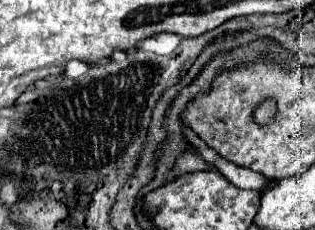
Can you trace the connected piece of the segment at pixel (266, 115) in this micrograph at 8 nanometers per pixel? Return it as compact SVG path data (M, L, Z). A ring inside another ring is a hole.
M268 97L268 101L260 101L260 105L256 105L254 117L262 125L270 125L276 117L276 101L272 101L272 97Z

